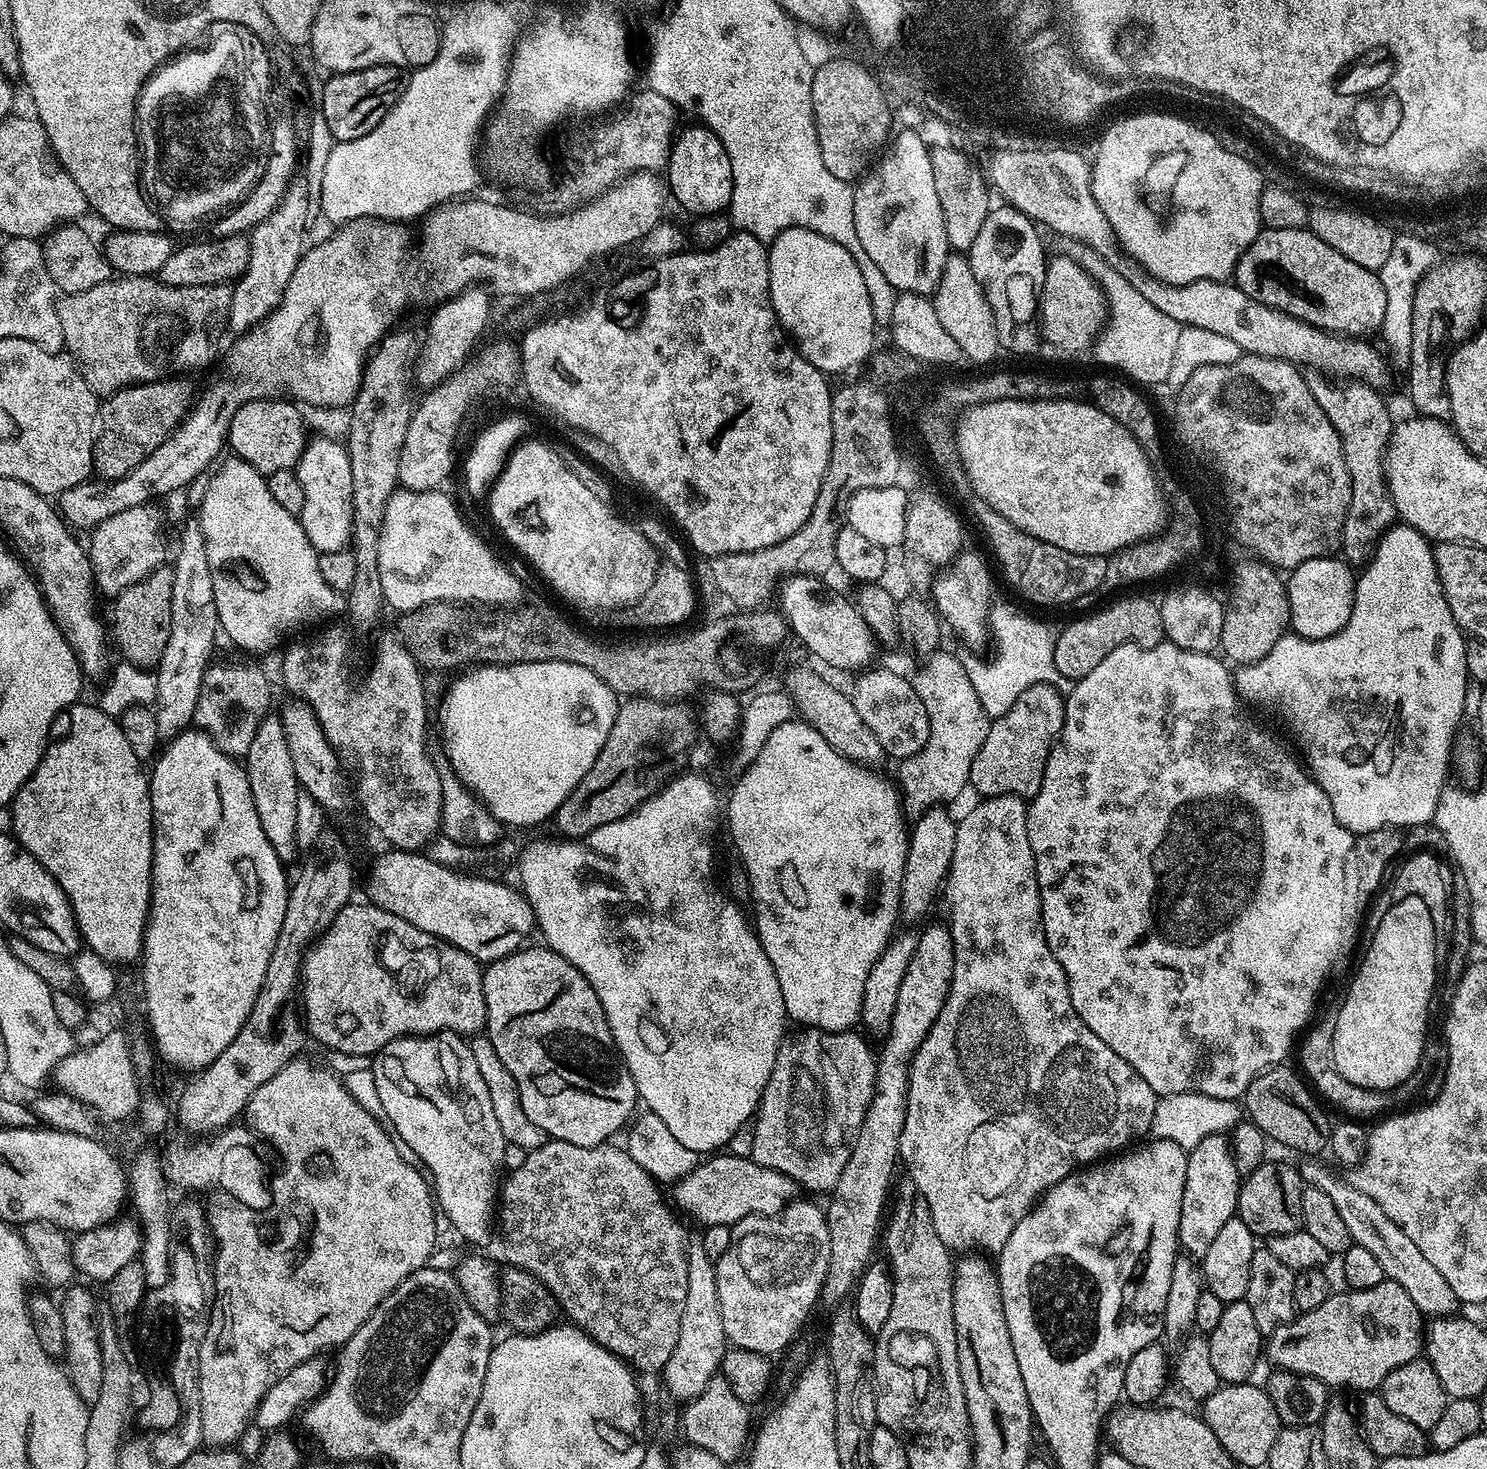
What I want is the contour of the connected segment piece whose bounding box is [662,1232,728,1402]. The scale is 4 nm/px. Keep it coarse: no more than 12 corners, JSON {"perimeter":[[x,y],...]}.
{"perimeter":[[687,1239],[687,1290],[662,1373],[677,1401],[697,1397],[728,1349],[715,1261]]}

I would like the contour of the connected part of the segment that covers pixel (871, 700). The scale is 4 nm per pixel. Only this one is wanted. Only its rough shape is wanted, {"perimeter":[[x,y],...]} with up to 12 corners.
{"perimeter":[[869,667],[850,689],[860,719],[901,762],[930,738],[908,676]]}

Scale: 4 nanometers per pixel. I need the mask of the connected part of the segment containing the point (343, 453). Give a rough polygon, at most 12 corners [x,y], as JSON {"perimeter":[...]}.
{"perimeter":[[316,436],[295,467],[298,518],[317,553],[349,547],[350,458]]}

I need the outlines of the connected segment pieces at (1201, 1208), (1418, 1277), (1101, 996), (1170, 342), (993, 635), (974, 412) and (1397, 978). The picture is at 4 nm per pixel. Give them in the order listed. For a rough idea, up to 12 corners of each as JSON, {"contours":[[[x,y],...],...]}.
{"contours":[[[1227,1135],[1188,1152],[1179,1247],[1203,1258],[1237,1215]],[[1308,1158],[1307,1187],[1332,1199],[1353,1245],[1428,1318],[1458,1301],[1406,1230],[1355,1183]],[[1219,655],[1071,685],[1026,808],[1157,1097],[1313,1019],[1353,833]],[[1092,252],[1114,330],[1092,354],[1137,385],[1165,385],[1184,326]],[[1008,604],[988,610],[992,660],[964,656],[989,718],[1061,679],[1054,636]],[[1092,402],[973,404],[971,491],[1079,556],[1131,547],[1100,518]],[[1422,898],[1390,906],[1334,1013],[1332,1065],[1417,1075],[1438,975]]]}

